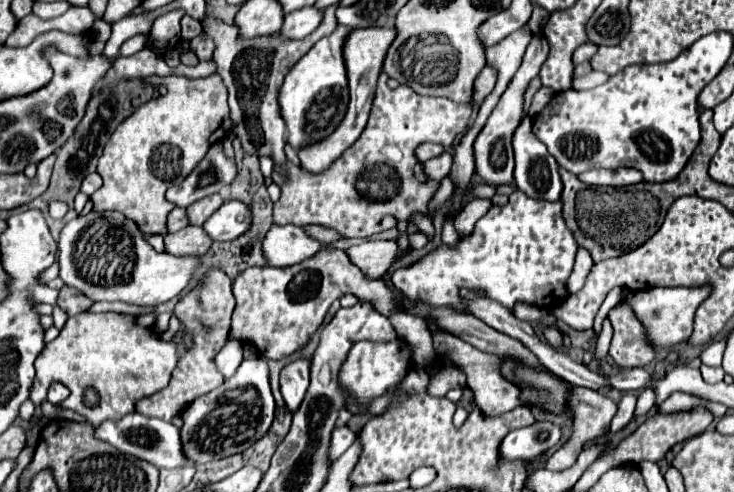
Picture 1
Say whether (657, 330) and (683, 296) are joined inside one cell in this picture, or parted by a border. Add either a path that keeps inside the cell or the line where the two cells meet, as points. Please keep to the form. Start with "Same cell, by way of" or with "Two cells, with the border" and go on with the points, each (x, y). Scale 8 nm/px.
Same cell, by way of (671, 312)

